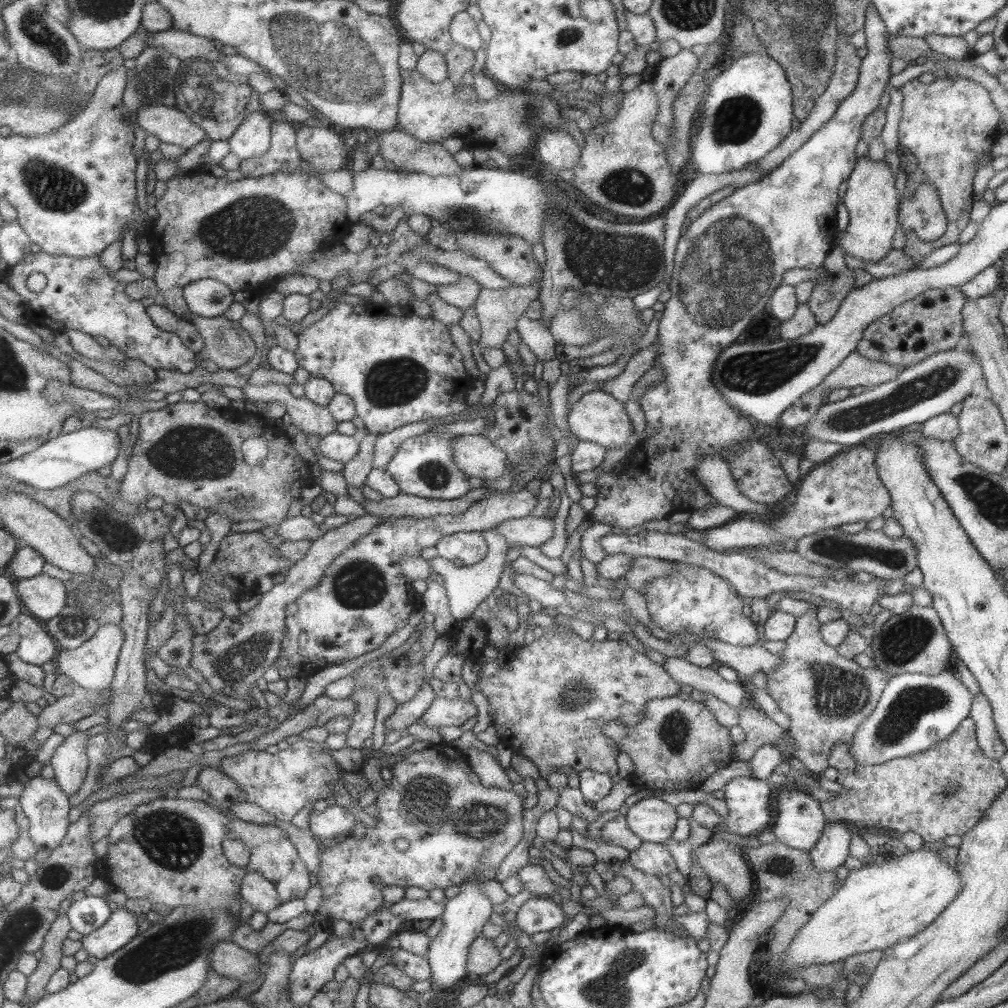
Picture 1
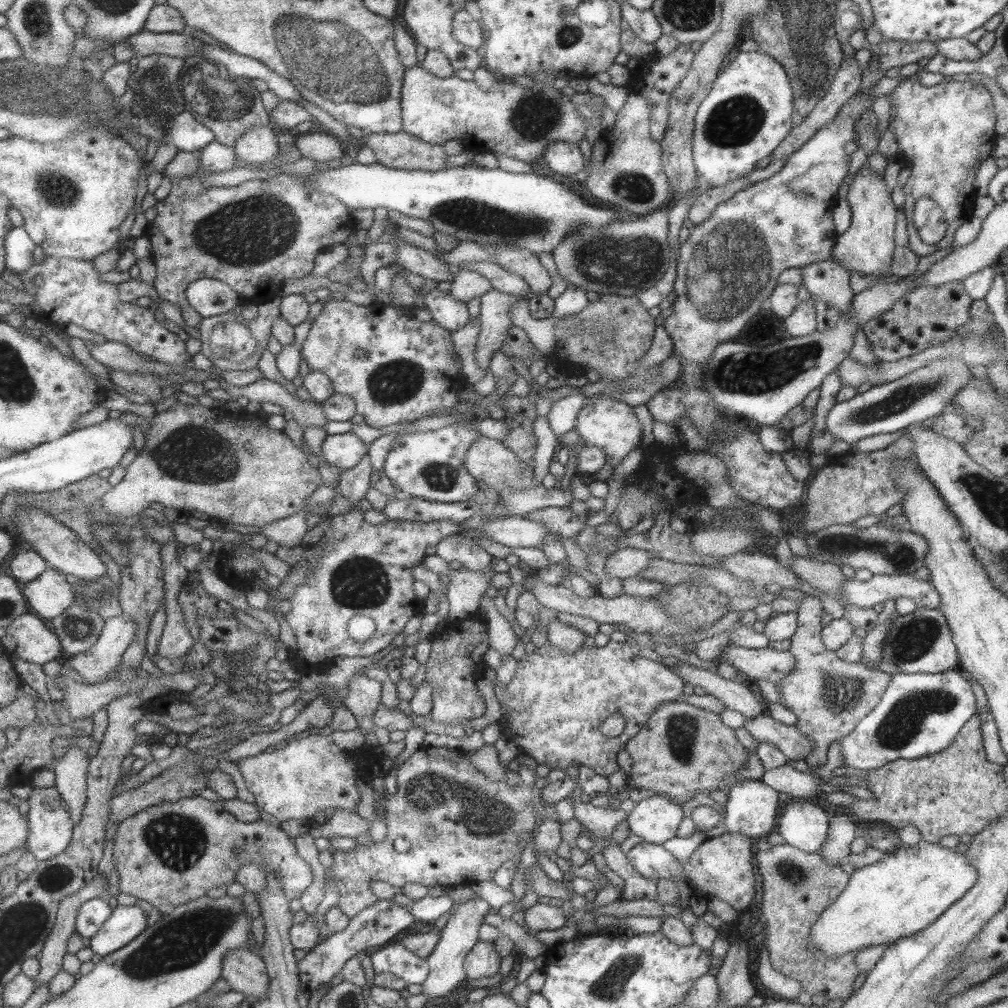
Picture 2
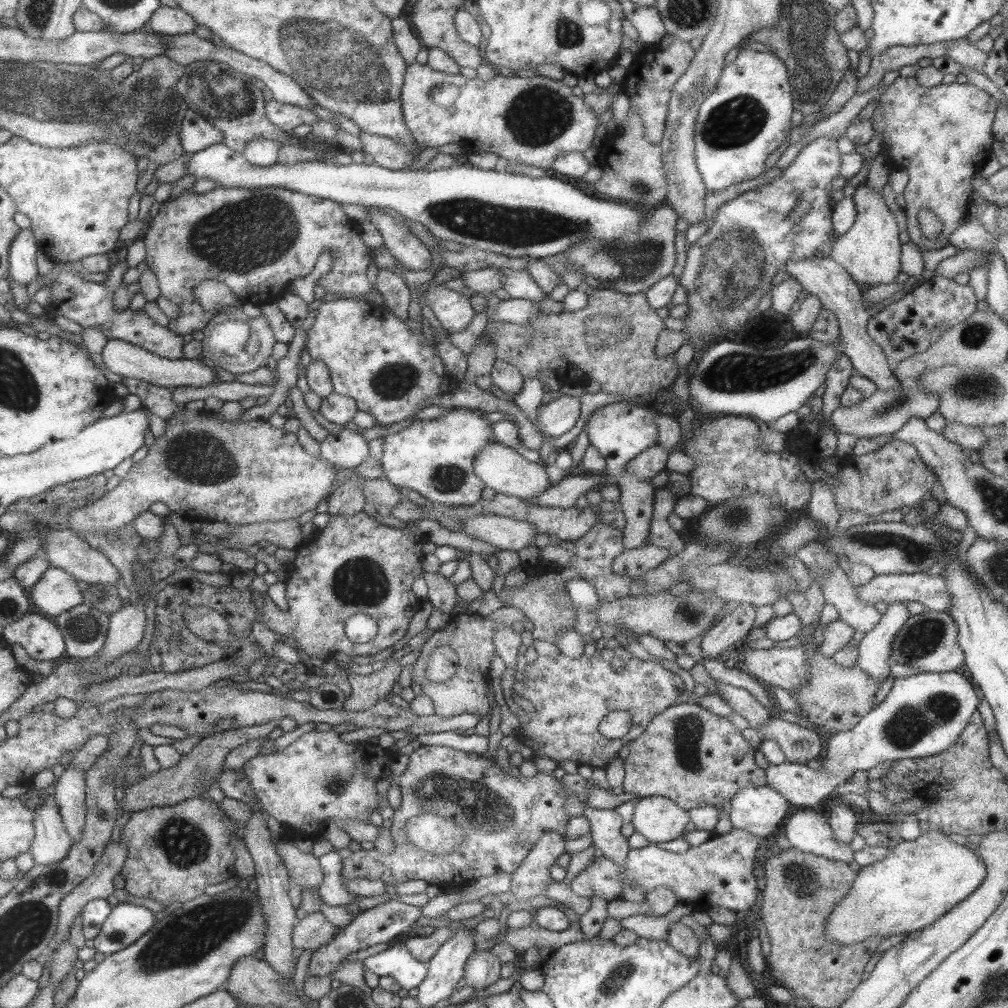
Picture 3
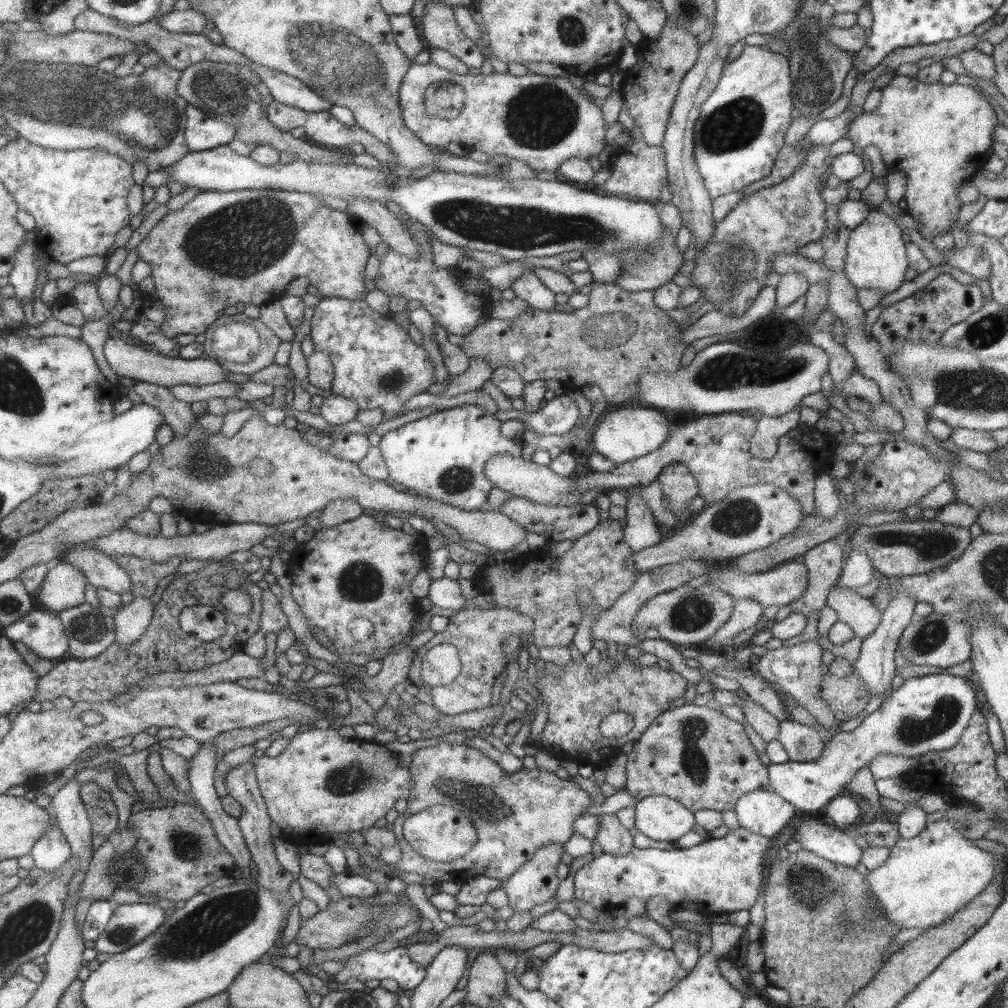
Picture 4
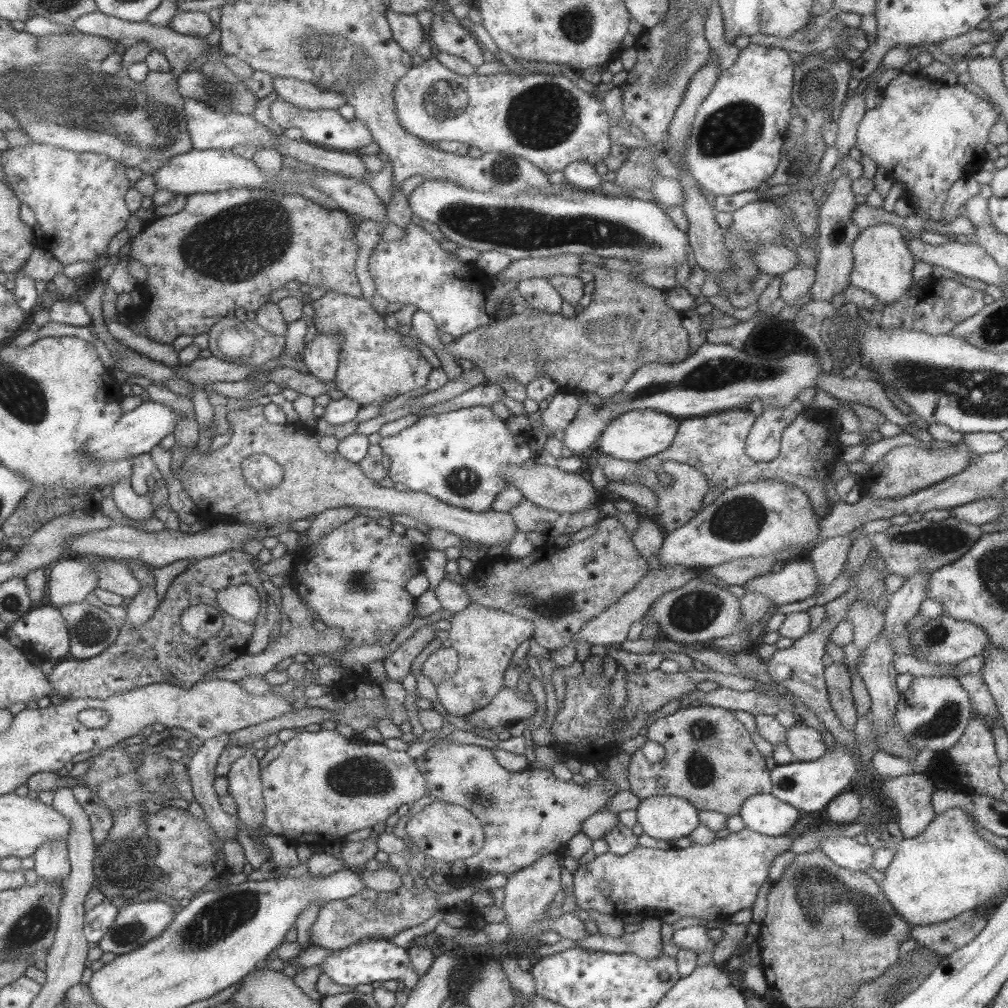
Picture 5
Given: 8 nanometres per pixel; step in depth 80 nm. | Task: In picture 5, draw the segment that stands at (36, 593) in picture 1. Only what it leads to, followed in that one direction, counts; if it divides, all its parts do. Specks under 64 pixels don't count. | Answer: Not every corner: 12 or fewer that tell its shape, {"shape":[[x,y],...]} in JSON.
{"shape":[[93,560],[46,568],[44,603],[81,602],[95,586]]}

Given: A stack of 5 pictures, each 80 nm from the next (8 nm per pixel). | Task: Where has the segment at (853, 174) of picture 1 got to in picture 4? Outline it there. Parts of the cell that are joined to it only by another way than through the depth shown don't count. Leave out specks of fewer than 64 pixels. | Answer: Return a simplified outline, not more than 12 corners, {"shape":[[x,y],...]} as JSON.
{"shape":[[869,206],[850,230],[843,273],[851,286],[901,286],[908,269],[900,226]]}

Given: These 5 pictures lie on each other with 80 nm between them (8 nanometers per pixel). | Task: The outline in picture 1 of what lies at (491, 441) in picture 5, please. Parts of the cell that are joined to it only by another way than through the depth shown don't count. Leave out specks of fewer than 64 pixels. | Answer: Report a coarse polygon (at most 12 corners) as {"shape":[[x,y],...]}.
{"shape":[[411,436],[384,470],[403,494],[462,497],[474,481],[459,470],[458,436]]}

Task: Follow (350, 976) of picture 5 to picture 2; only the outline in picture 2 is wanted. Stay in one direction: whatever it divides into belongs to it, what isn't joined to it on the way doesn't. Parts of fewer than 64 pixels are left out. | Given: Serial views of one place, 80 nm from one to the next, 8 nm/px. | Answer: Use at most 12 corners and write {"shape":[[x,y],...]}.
{"shape":[[401,943],[373,951],[372,969],[422,984],[428,962]]}

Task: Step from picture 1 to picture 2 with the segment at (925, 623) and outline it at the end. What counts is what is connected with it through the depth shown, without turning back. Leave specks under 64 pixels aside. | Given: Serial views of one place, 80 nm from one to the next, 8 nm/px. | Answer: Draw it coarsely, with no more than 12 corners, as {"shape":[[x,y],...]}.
{"shape":[[938,608],[897,615],[881,661],[904,673],[960,669]]}

